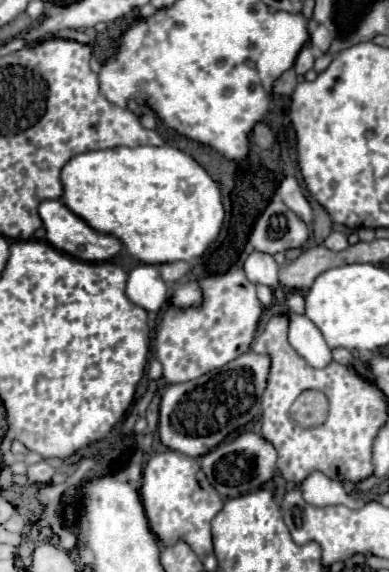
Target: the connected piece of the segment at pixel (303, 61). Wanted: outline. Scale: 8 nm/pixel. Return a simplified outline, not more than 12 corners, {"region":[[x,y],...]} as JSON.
{"region":[[304,47],[294,63],[294,71],[304,75],[314,67],[316,51]]}

